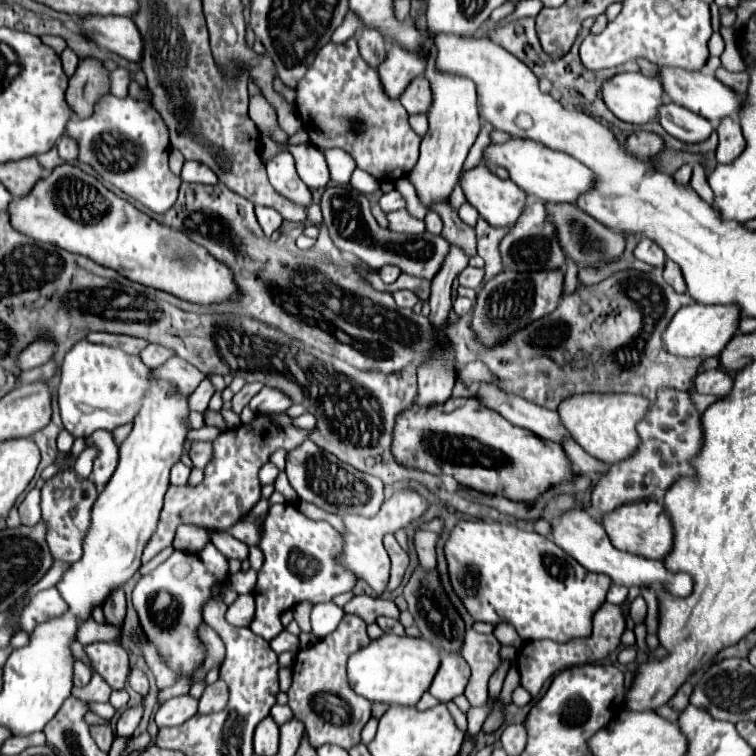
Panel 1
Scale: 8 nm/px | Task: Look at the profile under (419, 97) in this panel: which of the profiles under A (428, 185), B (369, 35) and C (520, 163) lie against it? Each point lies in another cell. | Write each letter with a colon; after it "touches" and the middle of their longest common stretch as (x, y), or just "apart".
A: touches (431, 91)
B: apart
C: apart

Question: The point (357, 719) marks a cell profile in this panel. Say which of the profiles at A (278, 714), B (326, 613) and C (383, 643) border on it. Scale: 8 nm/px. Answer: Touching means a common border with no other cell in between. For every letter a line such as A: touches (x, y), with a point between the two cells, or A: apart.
A: touches (291, 709)
B: touches (334, 629)
C: touches (347, 676)

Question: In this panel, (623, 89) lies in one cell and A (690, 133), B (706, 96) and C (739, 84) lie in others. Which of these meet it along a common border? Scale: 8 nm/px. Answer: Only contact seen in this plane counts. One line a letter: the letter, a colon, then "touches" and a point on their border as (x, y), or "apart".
A: touches (657, 109)
B: touches (661, 88)
C: apart

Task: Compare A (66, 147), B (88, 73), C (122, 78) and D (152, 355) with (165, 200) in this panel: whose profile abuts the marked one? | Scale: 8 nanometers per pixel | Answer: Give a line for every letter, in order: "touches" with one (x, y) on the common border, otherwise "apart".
A: touches (77, 145)
B: touches (93, 110)
C: touches (117, 96)
D: apart

